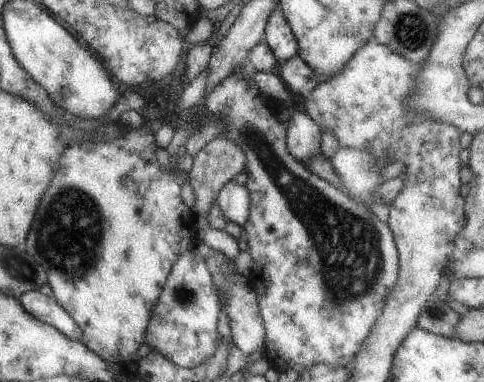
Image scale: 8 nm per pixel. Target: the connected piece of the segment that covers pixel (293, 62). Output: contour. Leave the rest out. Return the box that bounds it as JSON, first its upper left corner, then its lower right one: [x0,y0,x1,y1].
[279,55,322,97]

